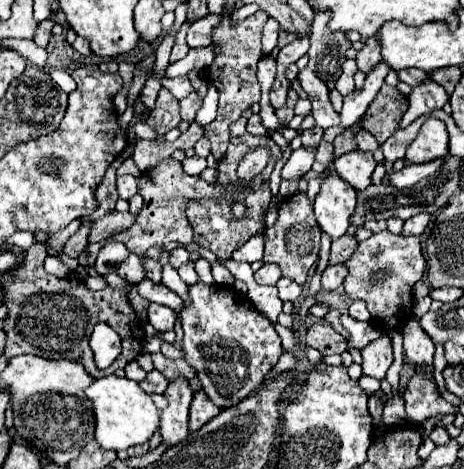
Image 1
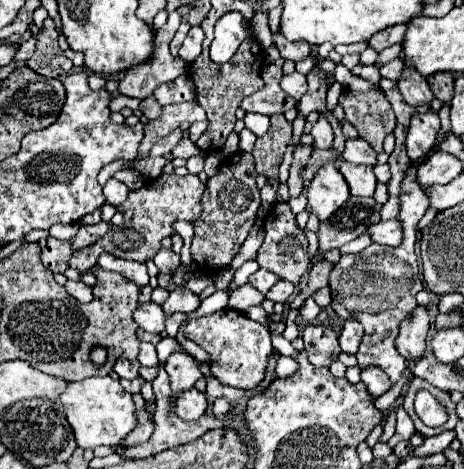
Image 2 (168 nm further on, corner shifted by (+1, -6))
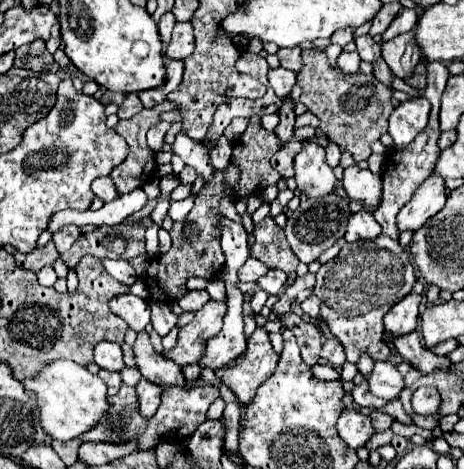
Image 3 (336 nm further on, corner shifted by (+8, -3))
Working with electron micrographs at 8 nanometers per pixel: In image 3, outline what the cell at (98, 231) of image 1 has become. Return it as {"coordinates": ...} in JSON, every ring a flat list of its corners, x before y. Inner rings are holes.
{"coordinates":[[74,225,62,227,62,229,52,237,52,241,54,241,54,245,56,245,56,251,58,251,58,253,66,253,66,251,70,249,70,245,78,239,78,235,80,235,80,229,78,229,78,227,74,227]]}

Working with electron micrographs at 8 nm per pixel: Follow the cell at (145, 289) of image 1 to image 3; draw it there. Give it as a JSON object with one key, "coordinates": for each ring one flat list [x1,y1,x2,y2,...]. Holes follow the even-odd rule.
{"coordinates":[[190,291,190,293,186,293,182,299,178,299,176,303,178,303,184,311,198,311,208,299,210,299,208,291]]}

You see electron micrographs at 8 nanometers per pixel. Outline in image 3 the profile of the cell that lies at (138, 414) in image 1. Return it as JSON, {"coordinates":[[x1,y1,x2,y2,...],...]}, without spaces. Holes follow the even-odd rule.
{"coordinates":[[68,359,52,361,36,375,24,379,22,385,36,395,40,409,40,425,44,427,44,433,48,433,52,439,66,441,82,435,84,431,96,427,108,409,106,383,98,375,92,375,86,367,76,365]]}

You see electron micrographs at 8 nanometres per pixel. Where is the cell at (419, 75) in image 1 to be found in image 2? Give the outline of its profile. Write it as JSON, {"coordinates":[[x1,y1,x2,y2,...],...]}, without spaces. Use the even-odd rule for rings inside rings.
{"coordinates":[[395,58,395,60,391,60,389,64,385,64,379,72,381,72,381,76,383,78,389,78,389,80,393,80,393,82,399,82,399,76,401,76,401,72,403,72,403,60,401,58]]}

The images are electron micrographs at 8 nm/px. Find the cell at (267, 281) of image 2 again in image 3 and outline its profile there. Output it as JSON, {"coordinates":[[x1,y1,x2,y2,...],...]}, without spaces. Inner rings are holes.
{"coordinates":[[248,257,248,261,240,267,240,273,238,273,238,279,242,283,256,283,262,275,268,273,268,267,264,267,258,259,254,257]]}

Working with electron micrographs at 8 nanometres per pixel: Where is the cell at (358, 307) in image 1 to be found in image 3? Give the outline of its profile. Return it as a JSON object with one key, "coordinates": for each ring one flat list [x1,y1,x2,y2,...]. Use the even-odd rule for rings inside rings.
{"coordinates":[[332,337,332,339,328,339,328,341,324,343,324,347,322,347,322,351,320,351,320,357,326,359,326,361,328,361,330,365,334,365,334,367,342,367,344,361,346,361,346,357,344,357,344,347,340,345,340,341,336,341,336,337]]}

